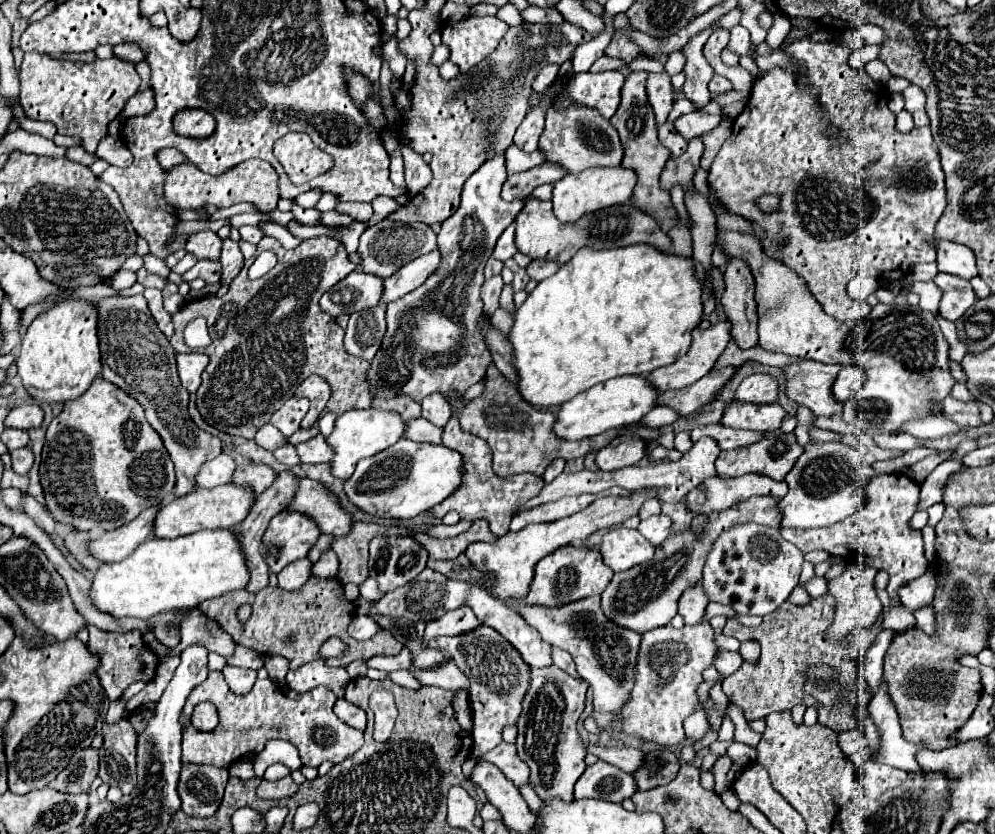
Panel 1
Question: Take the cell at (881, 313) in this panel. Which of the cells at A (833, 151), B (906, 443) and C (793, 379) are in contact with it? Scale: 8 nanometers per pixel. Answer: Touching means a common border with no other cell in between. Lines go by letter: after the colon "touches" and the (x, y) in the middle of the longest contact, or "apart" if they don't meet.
A: touches (802, 282)
B: touches (885, 432)
C: touches (821, 362)

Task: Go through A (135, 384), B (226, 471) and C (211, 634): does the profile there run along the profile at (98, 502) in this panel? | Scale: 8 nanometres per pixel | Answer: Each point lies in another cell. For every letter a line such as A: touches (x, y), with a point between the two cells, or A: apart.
A: touches (149, 424)
B: apart
C: apart

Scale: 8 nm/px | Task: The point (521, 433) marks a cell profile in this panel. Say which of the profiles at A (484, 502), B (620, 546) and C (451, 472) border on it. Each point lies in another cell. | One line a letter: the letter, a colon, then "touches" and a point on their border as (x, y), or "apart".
A: touches (491, 452)
B: apart
C: apart

